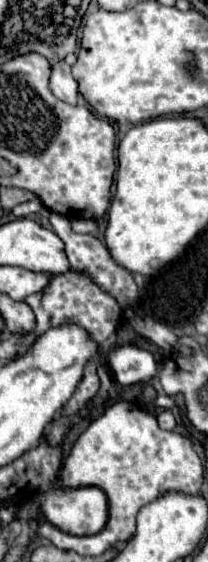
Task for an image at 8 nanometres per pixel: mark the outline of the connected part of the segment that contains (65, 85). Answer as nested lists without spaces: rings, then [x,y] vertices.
[[[59,61],[53,65],[53,73],[51,73],[51,89],[53,93],[69,103],[69,105],[77,105],[79,103],[79,89],[77,89],[77,81],[71,75],[71,67],[65,61]]]

